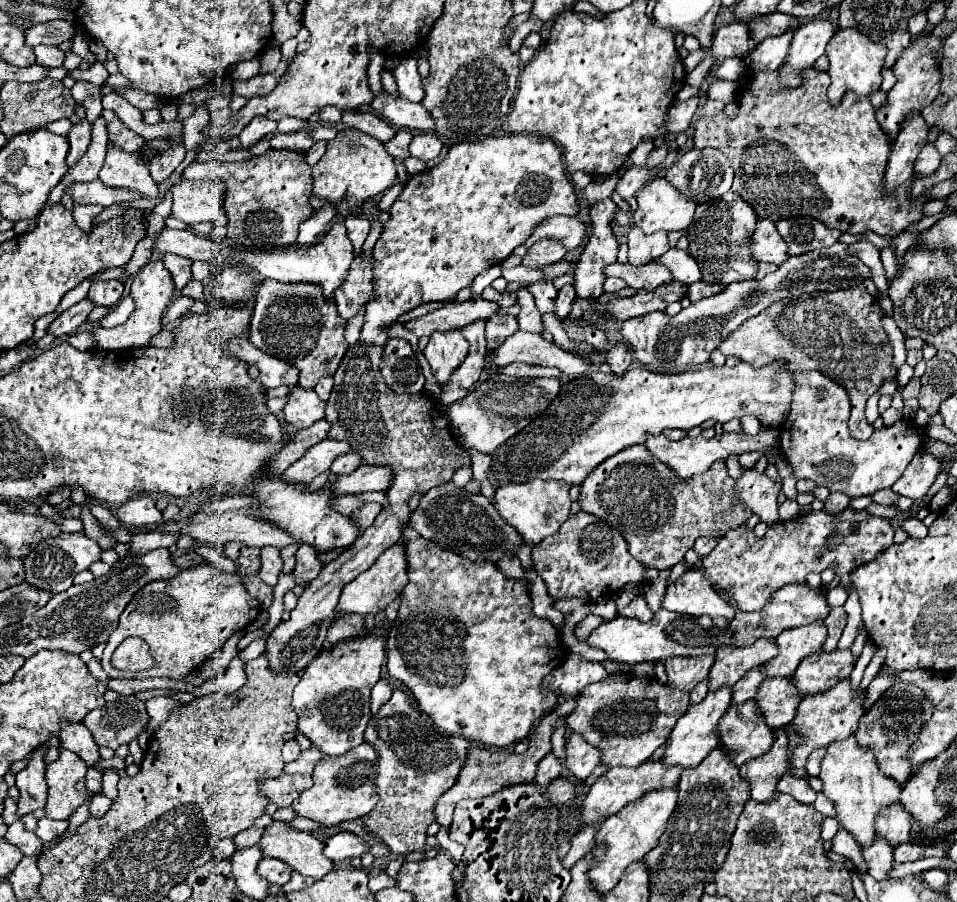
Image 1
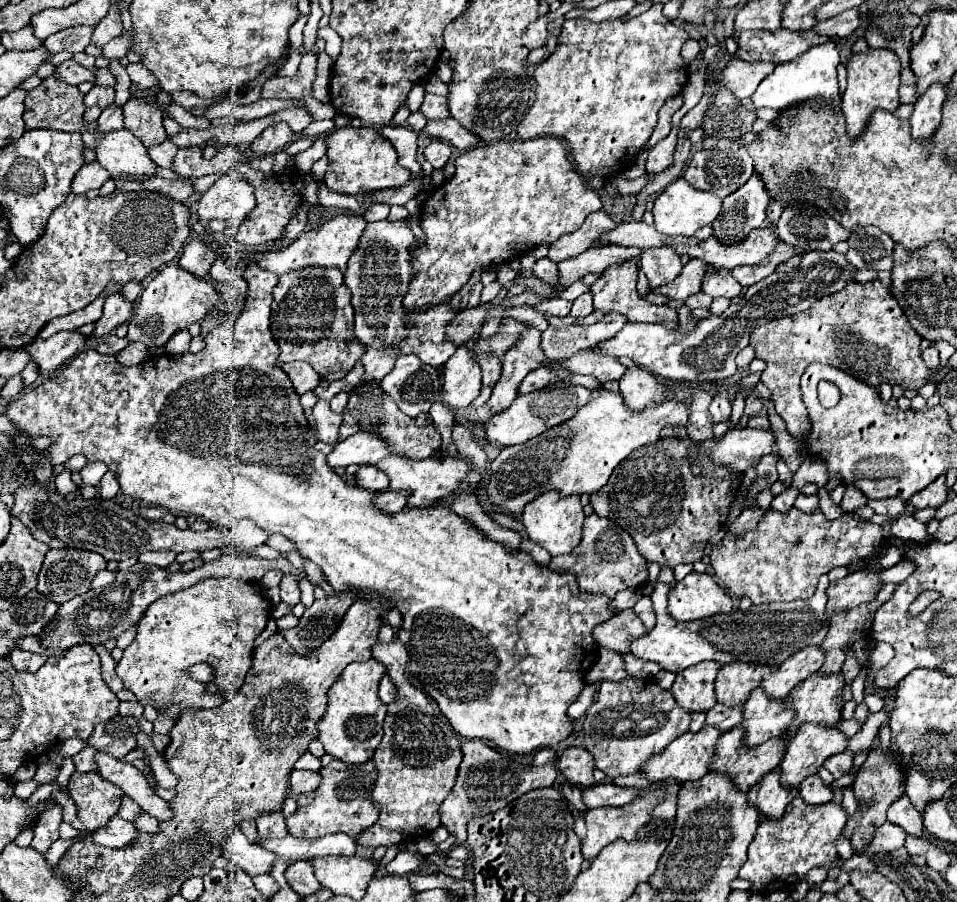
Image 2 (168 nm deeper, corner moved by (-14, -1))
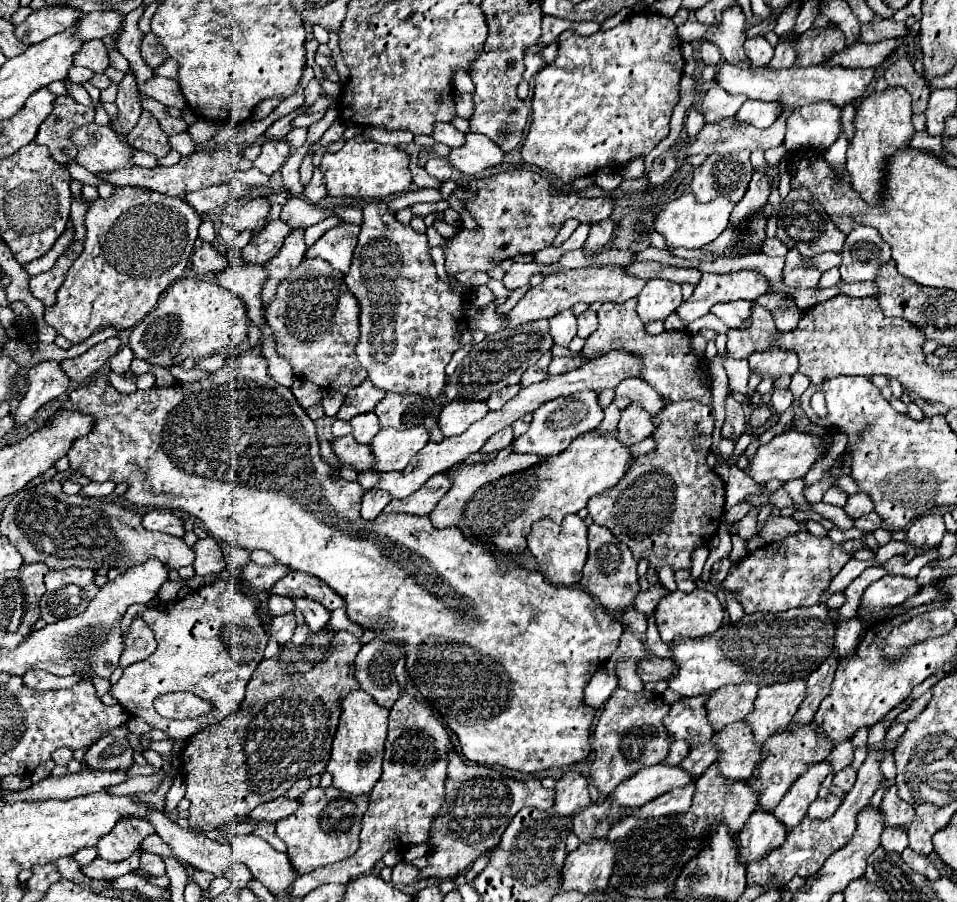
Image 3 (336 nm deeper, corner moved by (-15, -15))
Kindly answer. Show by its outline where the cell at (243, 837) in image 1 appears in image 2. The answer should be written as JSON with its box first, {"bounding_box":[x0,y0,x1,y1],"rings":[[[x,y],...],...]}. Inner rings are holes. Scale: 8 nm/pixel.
{"bounding_box":[256,812,288,838],"rings":[[[282,812],[262,814],[262,818],[258,818],[256,824],[258,824],[258,836],[260,838],[282,838],[288,834]]]}

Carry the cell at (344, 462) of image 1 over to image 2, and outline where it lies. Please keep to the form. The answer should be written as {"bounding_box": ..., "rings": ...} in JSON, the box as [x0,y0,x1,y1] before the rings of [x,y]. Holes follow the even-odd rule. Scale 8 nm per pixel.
{"bounding_box":[356,466,388,492],"rings":[[[360,466],[356,472],[356,484],[370,492],[384,492],[388,488],[388,478],[374,466]]]}

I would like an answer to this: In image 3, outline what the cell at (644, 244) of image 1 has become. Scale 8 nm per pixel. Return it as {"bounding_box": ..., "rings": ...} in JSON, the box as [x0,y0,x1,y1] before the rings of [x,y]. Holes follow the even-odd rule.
{"bounding_box":[637,278,681,322],"rings":[[[651,278],[645,282],[641,294],[639,294],[639,304],[637,304],[637,314],[641,322],[649,320],[665,320],[675,308],[681,304],[681,286],[671,280],[663,278]]]}

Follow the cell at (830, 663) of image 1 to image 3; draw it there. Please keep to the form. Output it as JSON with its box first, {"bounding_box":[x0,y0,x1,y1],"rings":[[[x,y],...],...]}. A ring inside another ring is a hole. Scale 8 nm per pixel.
{"bounding_box":[749,724,833,810],"rings":[[[815,724],[793,726],[791,730],[785,728],[783,732],[769,736],[769,740],[763,744],[765,752],[763,760],[749,778],[749,784],[759,792],[759,808],[773,810],[779,804],[779,800],[785,796],[785,792],[791,788],[791,784],[809,768],[809,764],[825,760],[831,748],[833,748],[831,740],[827,740],[827,736],[821,736]]]}

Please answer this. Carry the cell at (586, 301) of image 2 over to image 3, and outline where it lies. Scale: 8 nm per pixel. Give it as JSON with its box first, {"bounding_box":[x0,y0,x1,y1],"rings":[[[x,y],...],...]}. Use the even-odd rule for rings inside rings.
{"bounding_box":[577,310,597,338],"rings":[[[585,310],[583,314],[577,316],[577,324],[579,324],[577,336],[587,338],[597,328],[597,316],[595,316],[595,312],[593,310]]]}

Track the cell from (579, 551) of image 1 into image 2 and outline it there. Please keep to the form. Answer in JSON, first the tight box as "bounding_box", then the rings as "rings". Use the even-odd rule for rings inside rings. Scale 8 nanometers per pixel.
{"bounding_box":[548,514,648,598],"rings":[[[590,514],[584,520],[584,536],[582,542],[574,548],[574,552],[552,558],[548,566],[552,570],[572,572],[580,584],[580,590],[600,592],[606,594],[608,598],[614,598],[616,592],[626,588],[640,588],[648,580],[646,560],[636,550],[636,544],[630,538],[630,534],[626,534],[626,530],[622,530],[612,520],[596,514]]]}

